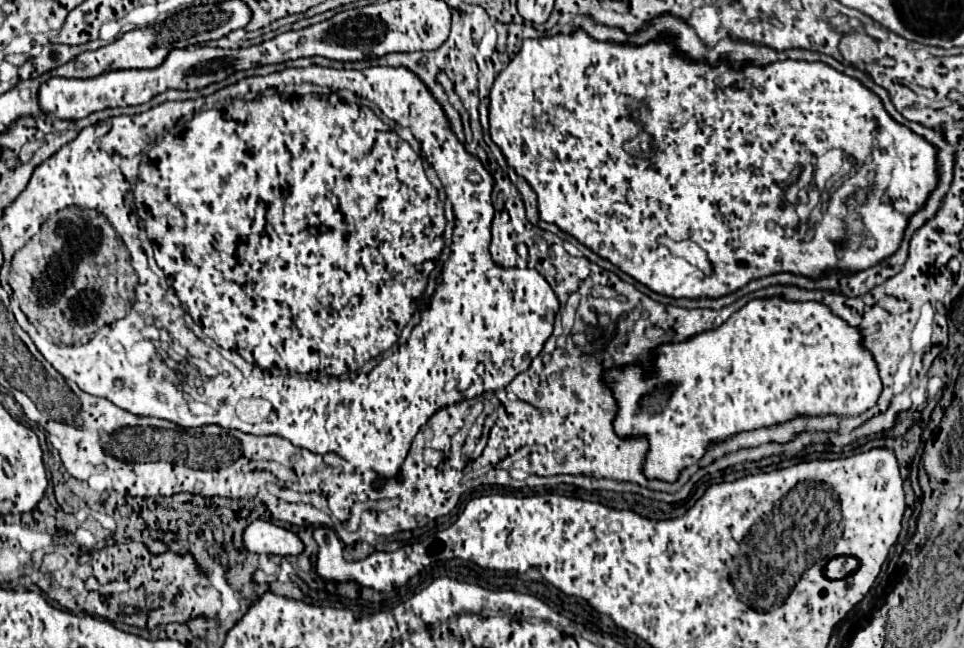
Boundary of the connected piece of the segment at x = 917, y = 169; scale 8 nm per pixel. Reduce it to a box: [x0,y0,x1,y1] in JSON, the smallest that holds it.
[489,30,937,298]

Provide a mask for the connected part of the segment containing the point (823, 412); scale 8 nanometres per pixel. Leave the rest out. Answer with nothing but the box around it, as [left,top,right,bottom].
[603,296,883,482]

